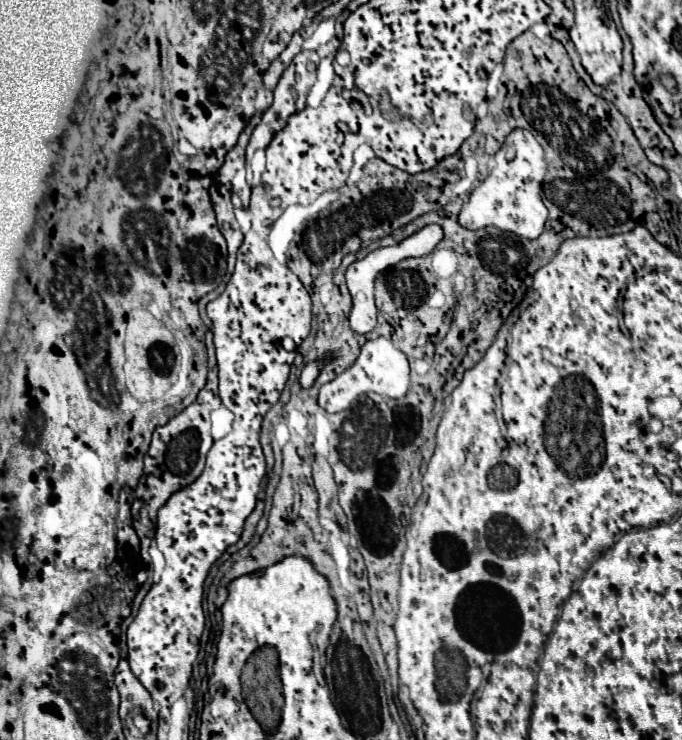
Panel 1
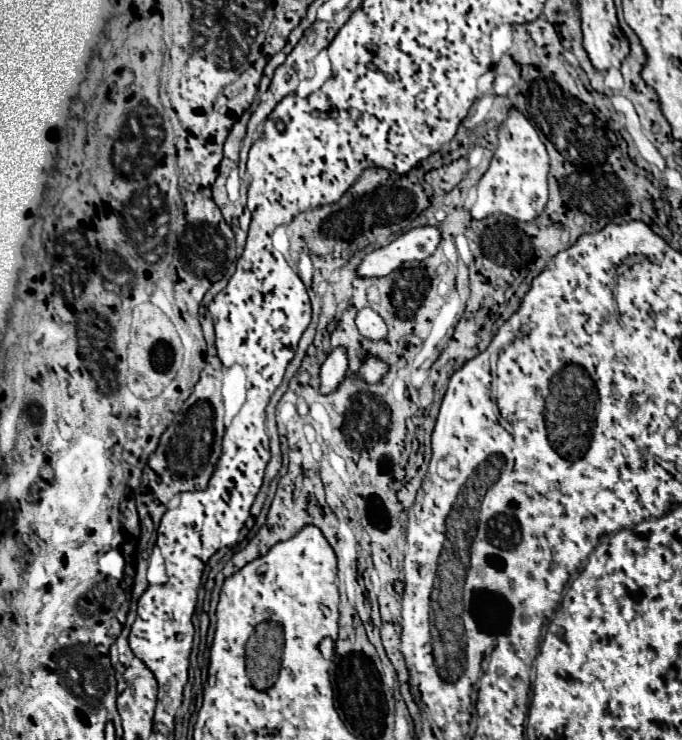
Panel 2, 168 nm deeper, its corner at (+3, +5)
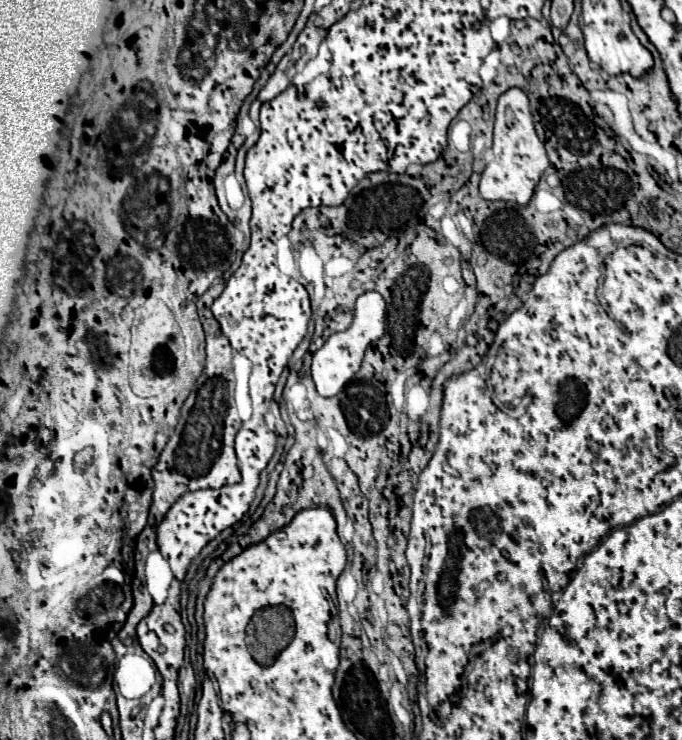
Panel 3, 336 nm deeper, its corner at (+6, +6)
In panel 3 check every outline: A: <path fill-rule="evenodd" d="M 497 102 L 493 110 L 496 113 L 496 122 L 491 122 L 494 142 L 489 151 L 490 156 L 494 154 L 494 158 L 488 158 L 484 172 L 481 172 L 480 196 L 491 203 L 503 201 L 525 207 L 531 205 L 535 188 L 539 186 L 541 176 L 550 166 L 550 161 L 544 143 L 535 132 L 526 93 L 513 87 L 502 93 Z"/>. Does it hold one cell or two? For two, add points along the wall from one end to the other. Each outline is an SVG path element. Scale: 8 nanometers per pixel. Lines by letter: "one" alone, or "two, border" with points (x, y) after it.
A: one

